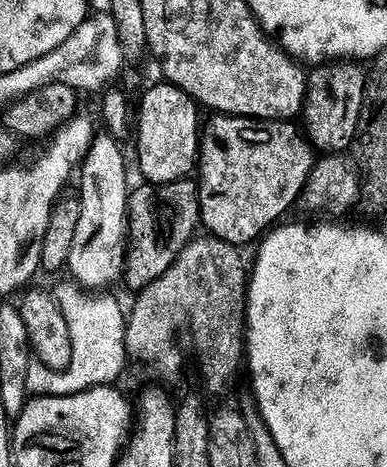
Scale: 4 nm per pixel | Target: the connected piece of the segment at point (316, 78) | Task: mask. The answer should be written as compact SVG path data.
M349 58L315 65L308 72L308 96L304 100L302 120L306 125L306 135L313 145L351 145L355 141L358 122L364 109L364 97L368 94L370 83L369 69L360 64L363 63Z

